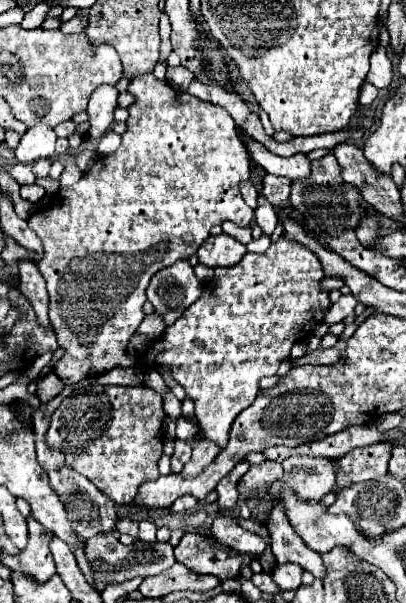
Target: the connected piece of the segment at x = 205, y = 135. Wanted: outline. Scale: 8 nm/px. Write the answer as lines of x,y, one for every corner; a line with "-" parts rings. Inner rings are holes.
152,72
148,76
130,78
128,92
134,96
134,104
128,108
128,112
130,112
130,118
126,120
128,128
122,134
120,148
112,156
98,158
96,164
88,172
84,172
82,178
74,186
60,188
52,196
50,204
42,210
36,210
28,220
28,226
40,236
42,246
44,246
44,256
38,262
38,268
40,268
40,274
44,276
44,280
46,280
46,288
48,288
48,294
50,294
50,320
52,320
52,326
54,326
58,344
62,348
66,348
66,354
54,366
54,372
64,380
66,386
80,382
88,376
96,376
96,374
100,374
100,370
110,370
114,366
122,366
122,368
132,366
134,360
130,356
126,356
126,346
128,346
128,340
132,338
134,330
140,326
140,322
144,318
142,304
146,300
146,288
148,288
150,278
158,270
172,266
178,260
188,260
198,250
198,246
210,236
212,226
222,224
224,220
236,222
238,226
250,226
252,218
254,218
252,208
248,208
246,202
240,196
240,182
250,178
250,168
248,168
248,150
236,134
236,122
232,120
232,116
222,106
204,102
204,100
200,100
200,98
188,94
188,92
176,92
166,80
158,80

